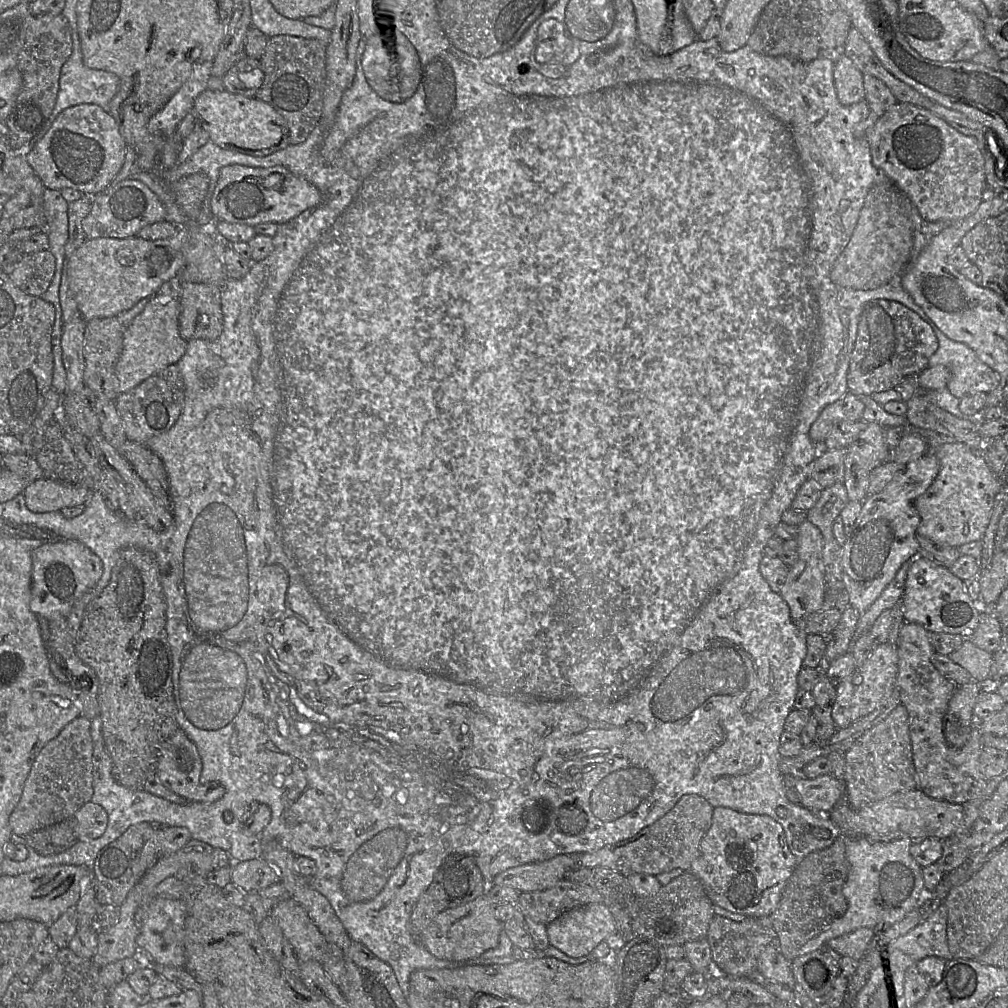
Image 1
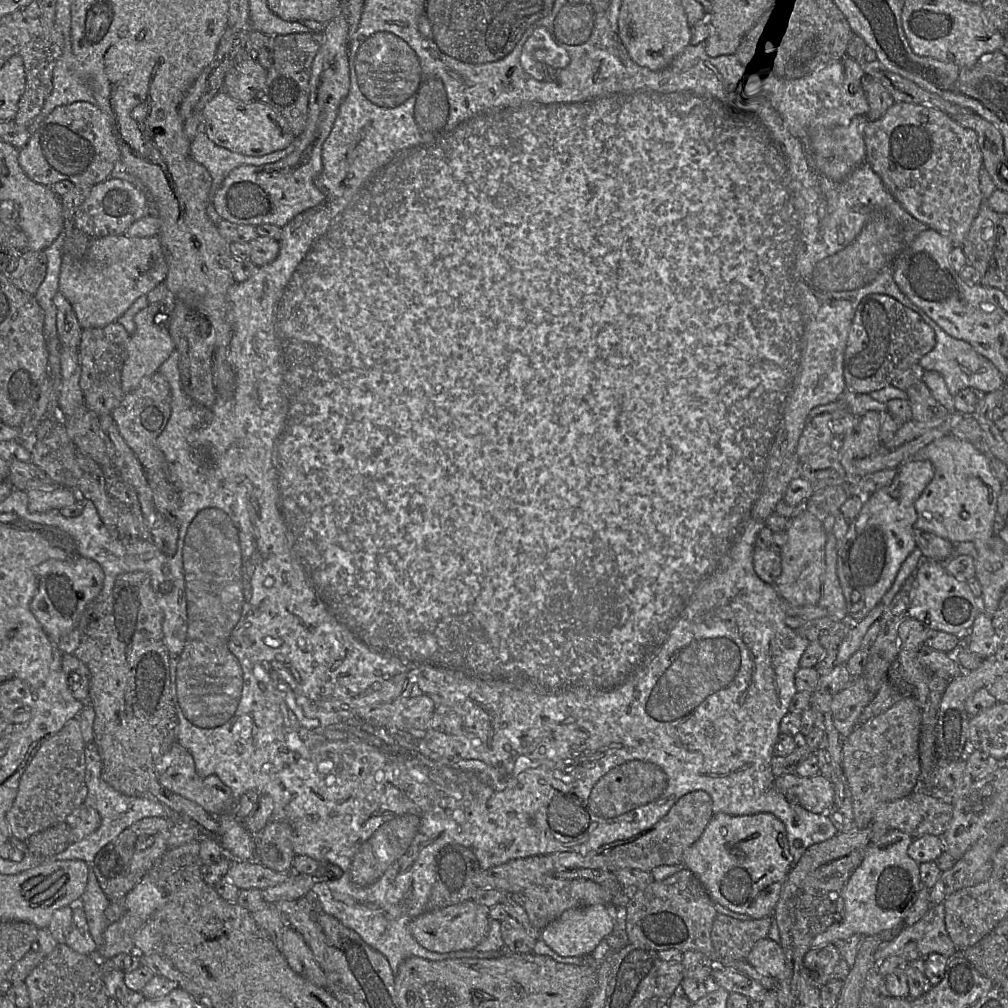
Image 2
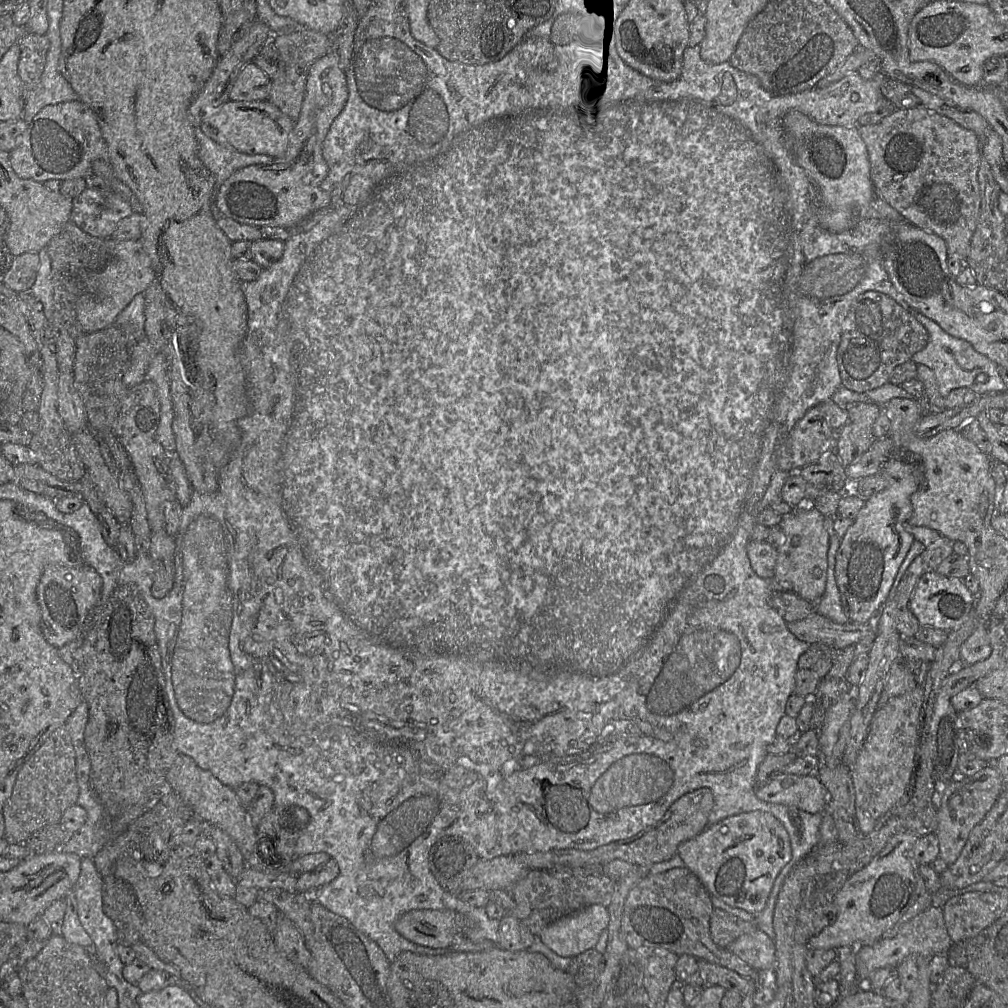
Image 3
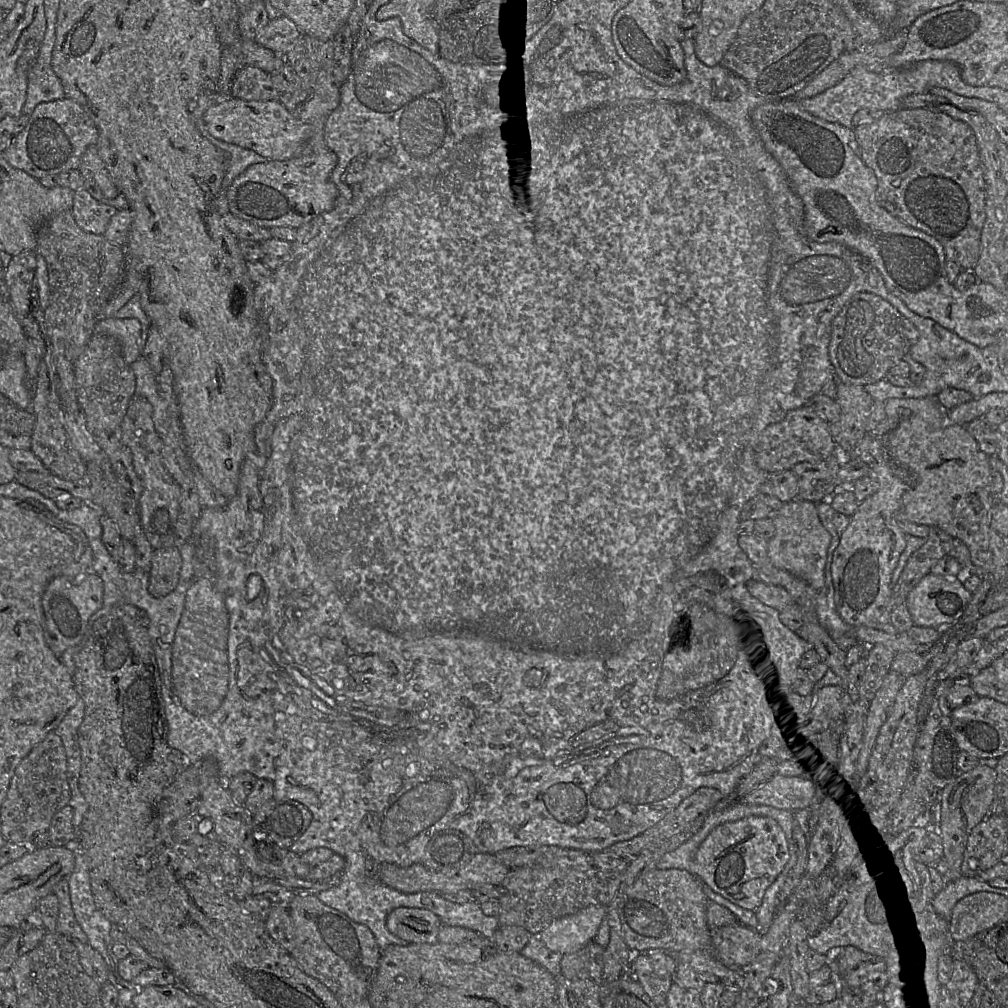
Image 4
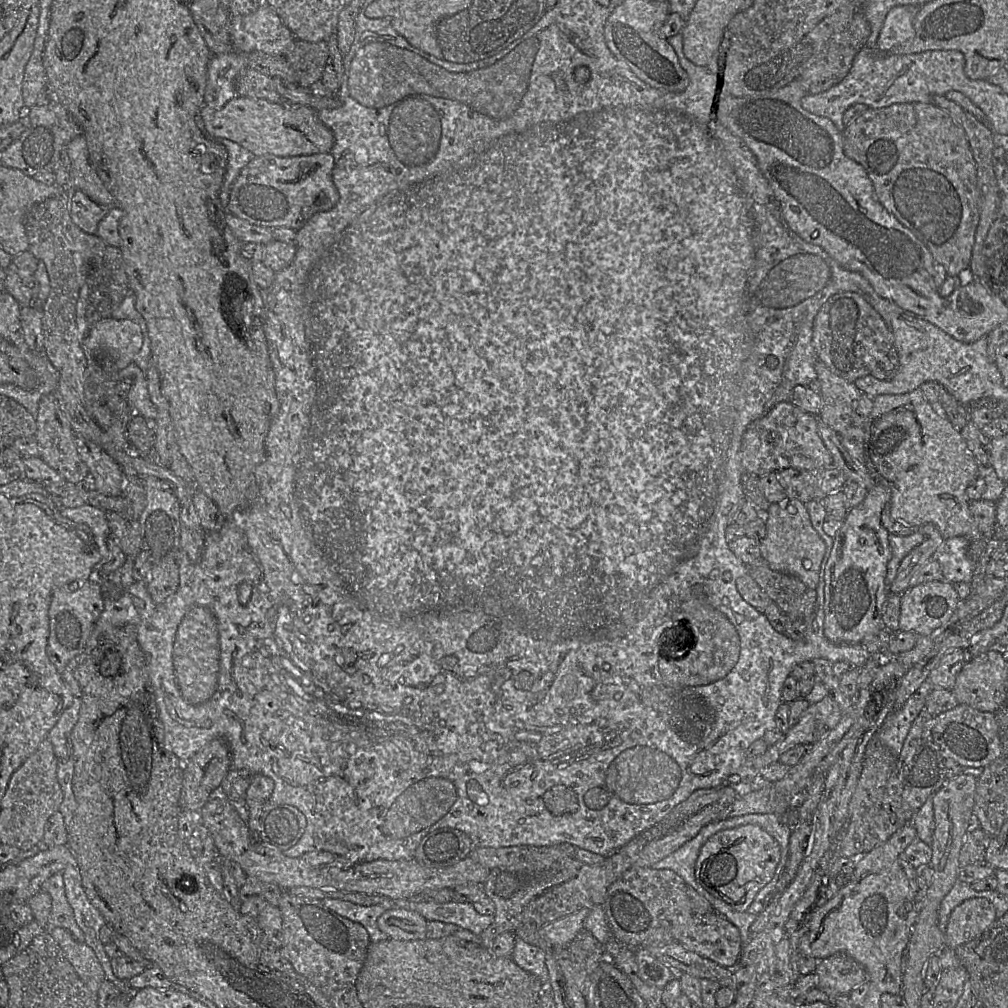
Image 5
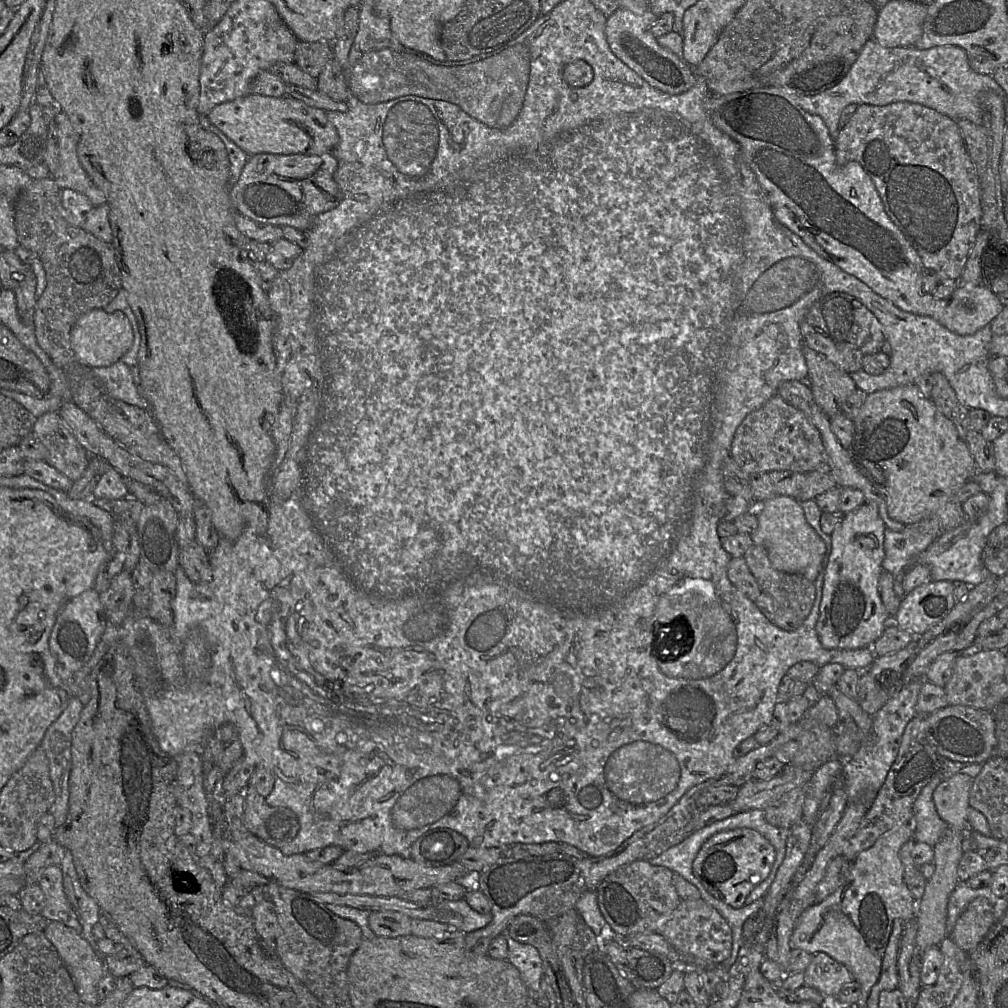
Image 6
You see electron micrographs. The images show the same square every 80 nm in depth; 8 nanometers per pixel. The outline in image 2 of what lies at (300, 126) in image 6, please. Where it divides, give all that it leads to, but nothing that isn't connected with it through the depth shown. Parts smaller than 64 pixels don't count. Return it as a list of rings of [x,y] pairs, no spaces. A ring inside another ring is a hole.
[[[221,90],[201,110],[205,134],[216,145],[248,156],[263,156],[288,147],[294,135],[287,120],[260,99],[245,102],[232,98]]]

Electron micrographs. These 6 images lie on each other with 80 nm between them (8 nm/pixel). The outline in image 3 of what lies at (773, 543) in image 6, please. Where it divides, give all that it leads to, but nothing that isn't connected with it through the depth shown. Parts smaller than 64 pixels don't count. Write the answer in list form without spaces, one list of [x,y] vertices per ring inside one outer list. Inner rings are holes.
[[[804,503],[791,513],[782,515],[780,528],[785,534],[785,542],[777,549],[774,590],[796,593],[809,602],[817,602],[826,587],[828,549],[830,537],[824,526],[825,516],[810,503]]]

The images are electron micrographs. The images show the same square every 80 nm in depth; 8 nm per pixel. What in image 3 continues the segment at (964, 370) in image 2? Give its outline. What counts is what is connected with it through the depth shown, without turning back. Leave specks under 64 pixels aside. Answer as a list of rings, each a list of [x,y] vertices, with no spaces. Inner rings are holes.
[[[914,309],[914,317],[925,327],[929,339],[927,345],[912,357],[916,364],[923,364],[933,370],[940,394],[945,398],[952,390],[968,387],[980,396],[988,393],[1006,392],[1006,385],[1000,376],[998,365],[986,355],[977,352],[971,343],[946,333],[935,321]],[[985,373],[988,380],[978,383],[976,377]]]

